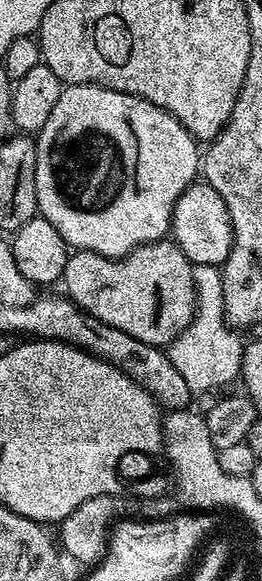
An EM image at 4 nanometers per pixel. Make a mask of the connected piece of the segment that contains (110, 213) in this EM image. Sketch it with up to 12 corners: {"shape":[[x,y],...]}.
{"shape":[[66,85],[38,215],[111,260],[171,231],[200,145],[161,106]]}

